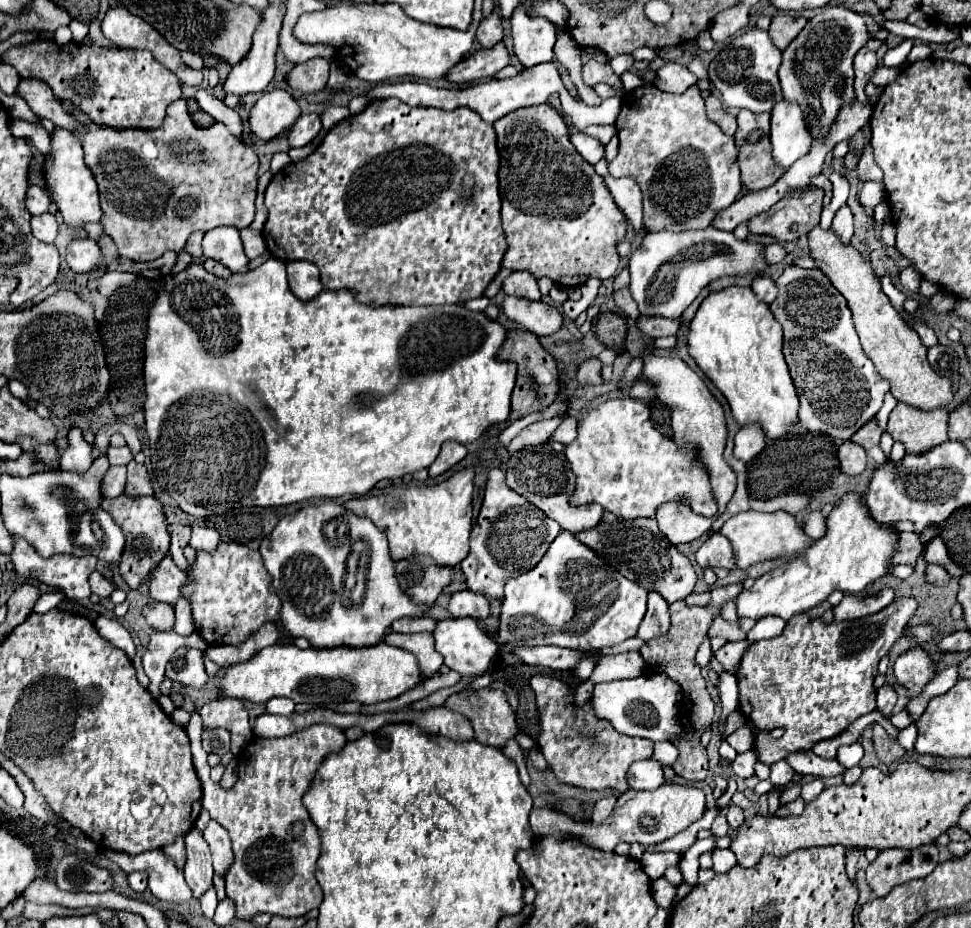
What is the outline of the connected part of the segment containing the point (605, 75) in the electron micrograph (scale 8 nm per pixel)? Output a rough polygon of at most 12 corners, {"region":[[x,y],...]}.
{"region":[[593,58],[583,65],[582,78],[593,87],[605,81],[617,95],[623,83],[609,67]]}

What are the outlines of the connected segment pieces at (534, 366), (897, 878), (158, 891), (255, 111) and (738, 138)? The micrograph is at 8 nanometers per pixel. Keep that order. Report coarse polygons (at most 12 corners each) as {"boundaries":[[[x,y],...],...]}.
{"boundaries":[[[509,329],[497,359],[517,363],[511,417],[557,399],[557,365],[537,335]],[[935,845],[881,851],[867,869],[877,897],[927,877],[937,867]],[[105,851],[125,873],[147,871],[149,889],[167,903],[191,891],[177,863],[161,851]],[[283,89],[263,93],[249,127],[269,141],[287,131],[301,109]],[[769,113],[737,115],[737,165],[749,191],[773,185]]]}

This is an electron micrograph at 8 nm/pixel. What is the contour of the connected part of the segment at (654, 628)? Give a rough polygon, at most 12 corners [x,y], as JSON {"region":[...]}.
{"region":[[649,593],[637,637],[649,641],[671,627],[667,601]]}

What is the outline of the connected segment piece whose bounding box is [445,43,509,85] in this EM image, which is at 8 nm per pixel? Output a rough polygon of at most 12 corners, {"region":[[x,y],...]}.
{"region":[[499,43],[461,59],[445,75],[459,85],[493,77],[509,65]]}

